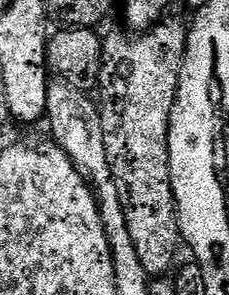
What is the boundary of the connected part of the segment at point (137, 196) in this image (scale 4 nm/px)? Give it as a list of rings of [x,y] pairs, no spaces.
[[[172,16],[161,17],[151,29],[135,35],[121,28],[122,30],[116,29],[113,33],[105,32],[102,37],[104,46],[98,104],[105,130],[110,131],[106,136],[106,151],[112,162],[112,178],[118,187],[118,199],[126,215],[126,227],[130,227],[130,239],[134,239],[134,251],[138,251],[138,259],[142,259],[142,267],[146,267],[149,278],[165,276],[177,264],[176,248],[181,248],[182,245],[180,214],[176,211],[176,196],[170,175],[168,136],[170,115],[174,111],[184,66],[189,26],[182,18]]]

